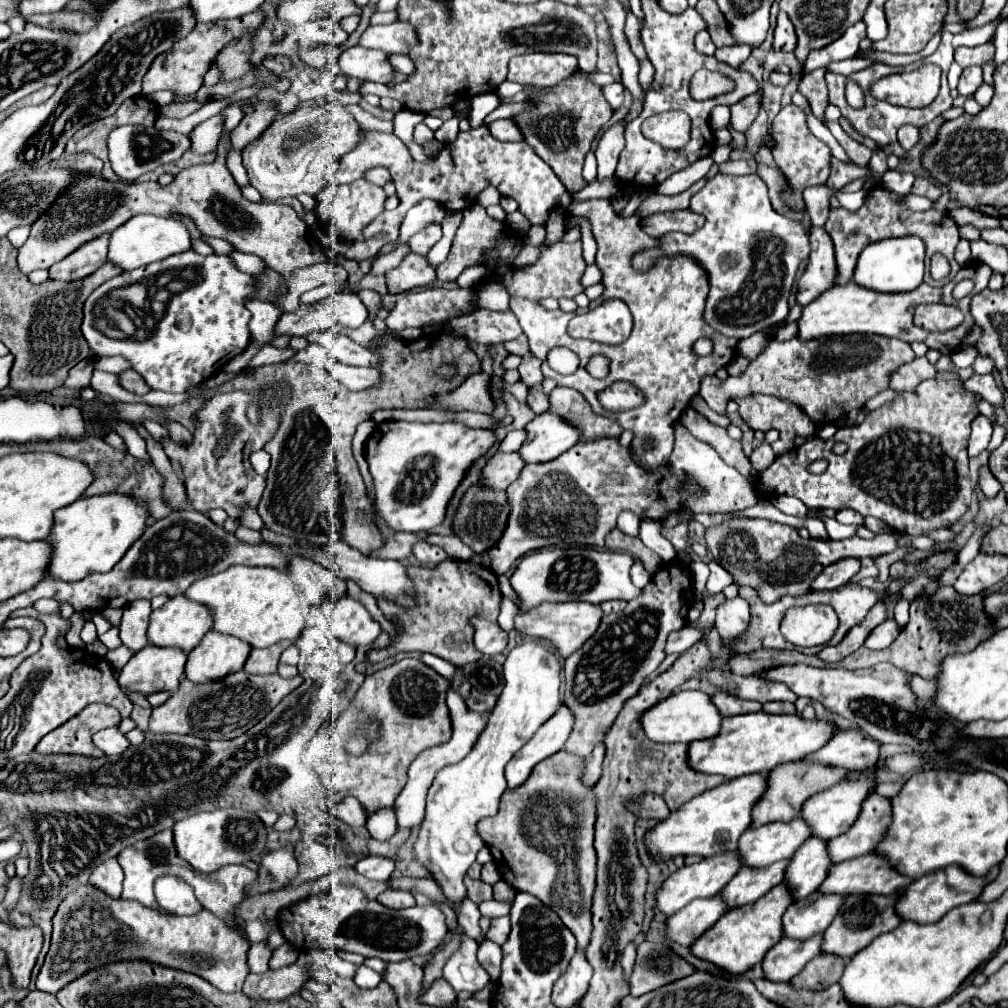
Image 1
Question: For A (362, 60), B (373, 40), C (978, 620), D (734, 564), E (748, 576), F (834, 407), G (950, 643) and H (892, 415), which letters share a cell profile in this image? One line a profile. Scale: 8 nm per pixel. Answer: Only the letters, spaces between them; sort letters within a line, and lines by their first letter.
A
B
C G
D E
F
H

